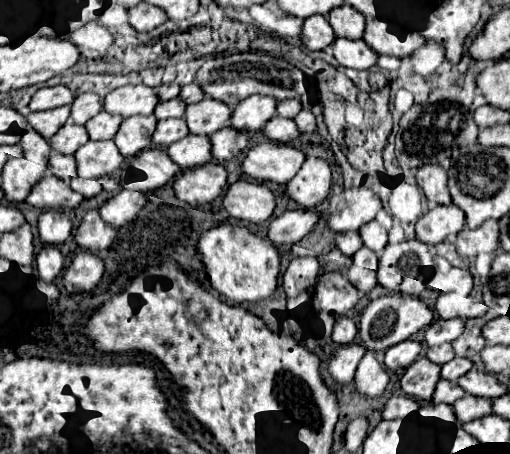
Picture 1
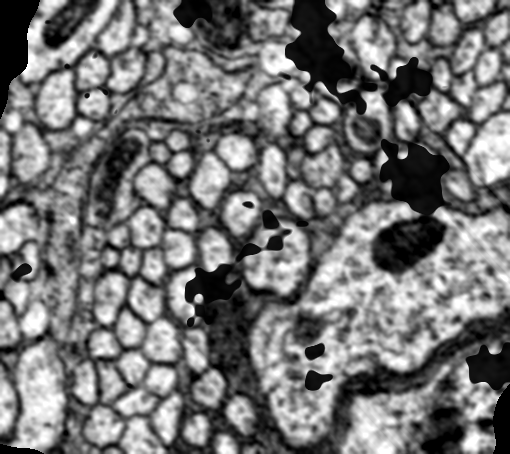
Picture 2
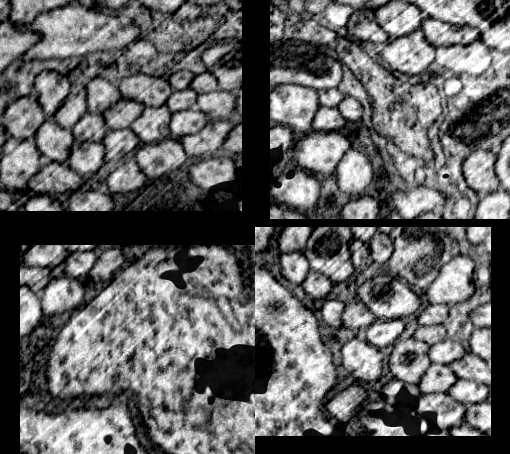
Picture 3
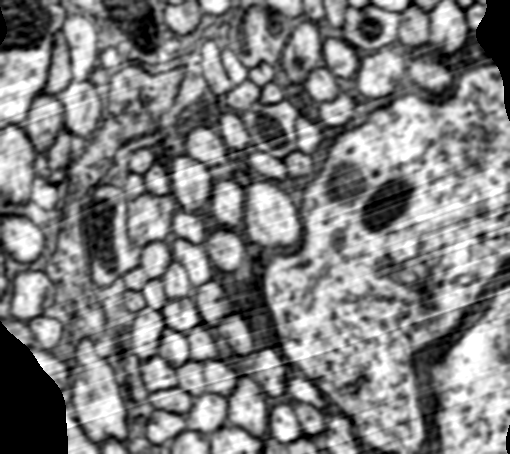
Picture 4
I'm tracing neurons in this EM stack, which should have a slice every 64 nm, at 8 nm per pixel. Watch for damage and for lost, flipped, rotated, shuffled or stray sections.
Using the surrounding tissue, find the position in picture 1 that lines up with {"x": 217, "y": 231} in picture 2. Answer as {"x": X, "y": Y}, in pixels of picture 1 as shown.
{"x": 226, "y": 180}

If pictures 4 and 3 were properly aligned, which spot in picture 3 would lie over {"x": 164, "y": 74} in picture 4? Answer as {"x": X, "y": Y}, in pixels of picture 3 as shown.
{"x": 431, "y": 141}

